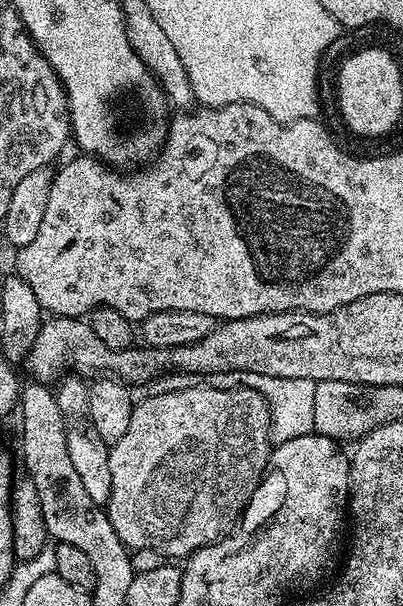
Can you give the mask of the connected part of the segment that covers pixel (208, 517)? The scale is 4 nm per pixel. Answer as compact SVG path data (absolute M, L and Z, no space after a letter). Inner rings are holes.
M204 383L204 385L188 385L185 389L172 389L169 393L153 392L144 401L135 402L130 415L130 428L126 430L126 435L122 435L122 439L118 439L118 443L111 446L108 451L111 488L106 512L118 539L122 539L122 543L129 551L153 549L164 554L165 558L168 559L176 559L172 557L187 559L202 547L213 545L215 541L220 540L239 522L240 514L248 506L248 500L252 498L254 491L263 479L264 471L268 466L268 458L271 456L273 448L272 410L266 403L264 396L253 389L243 387L216 389L210 383Z

